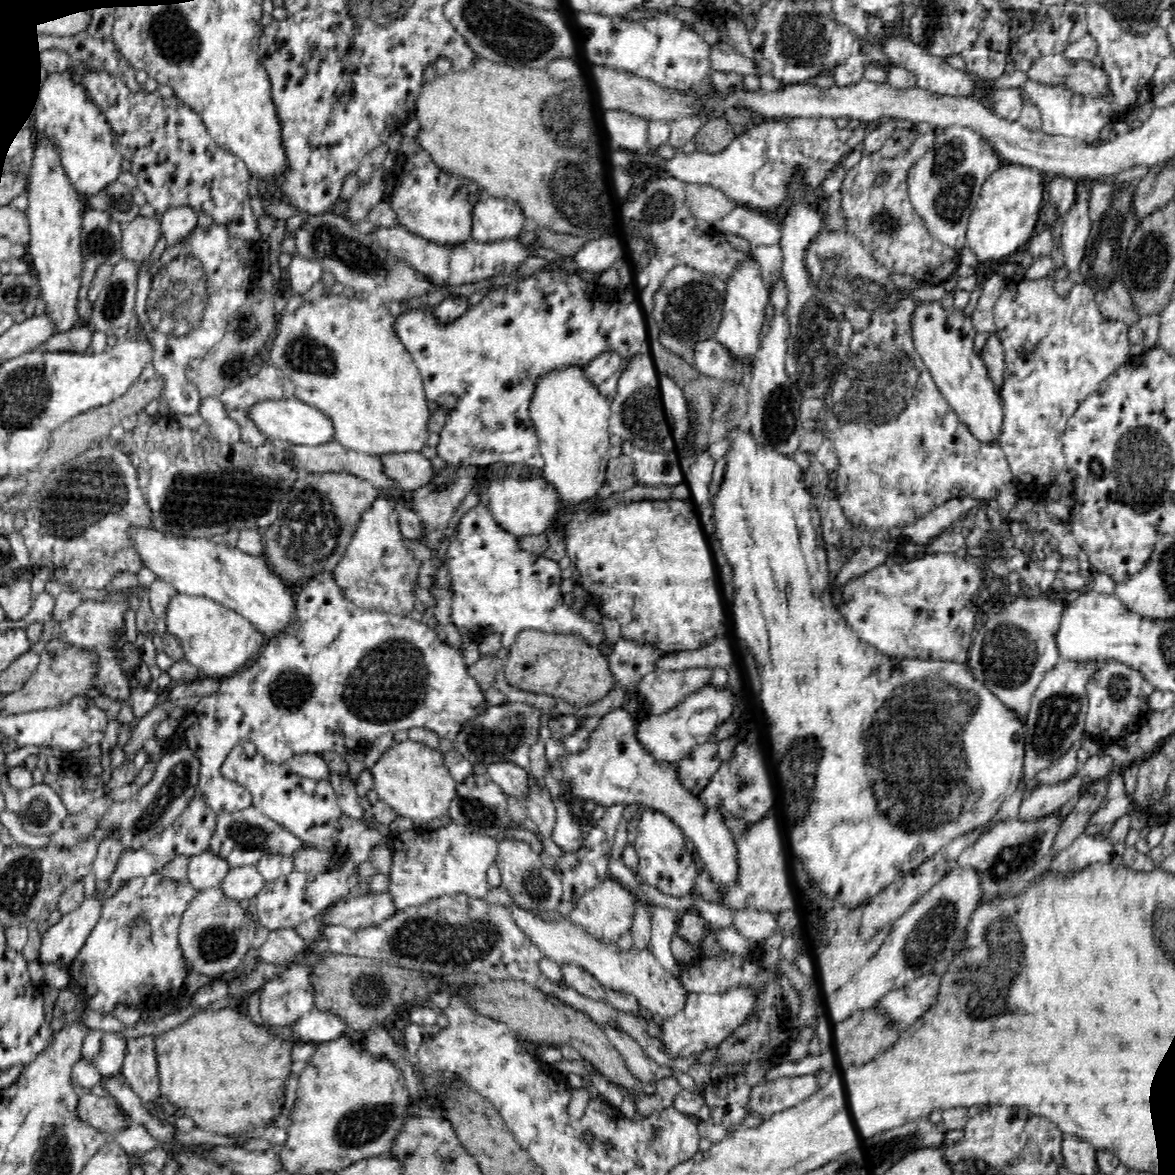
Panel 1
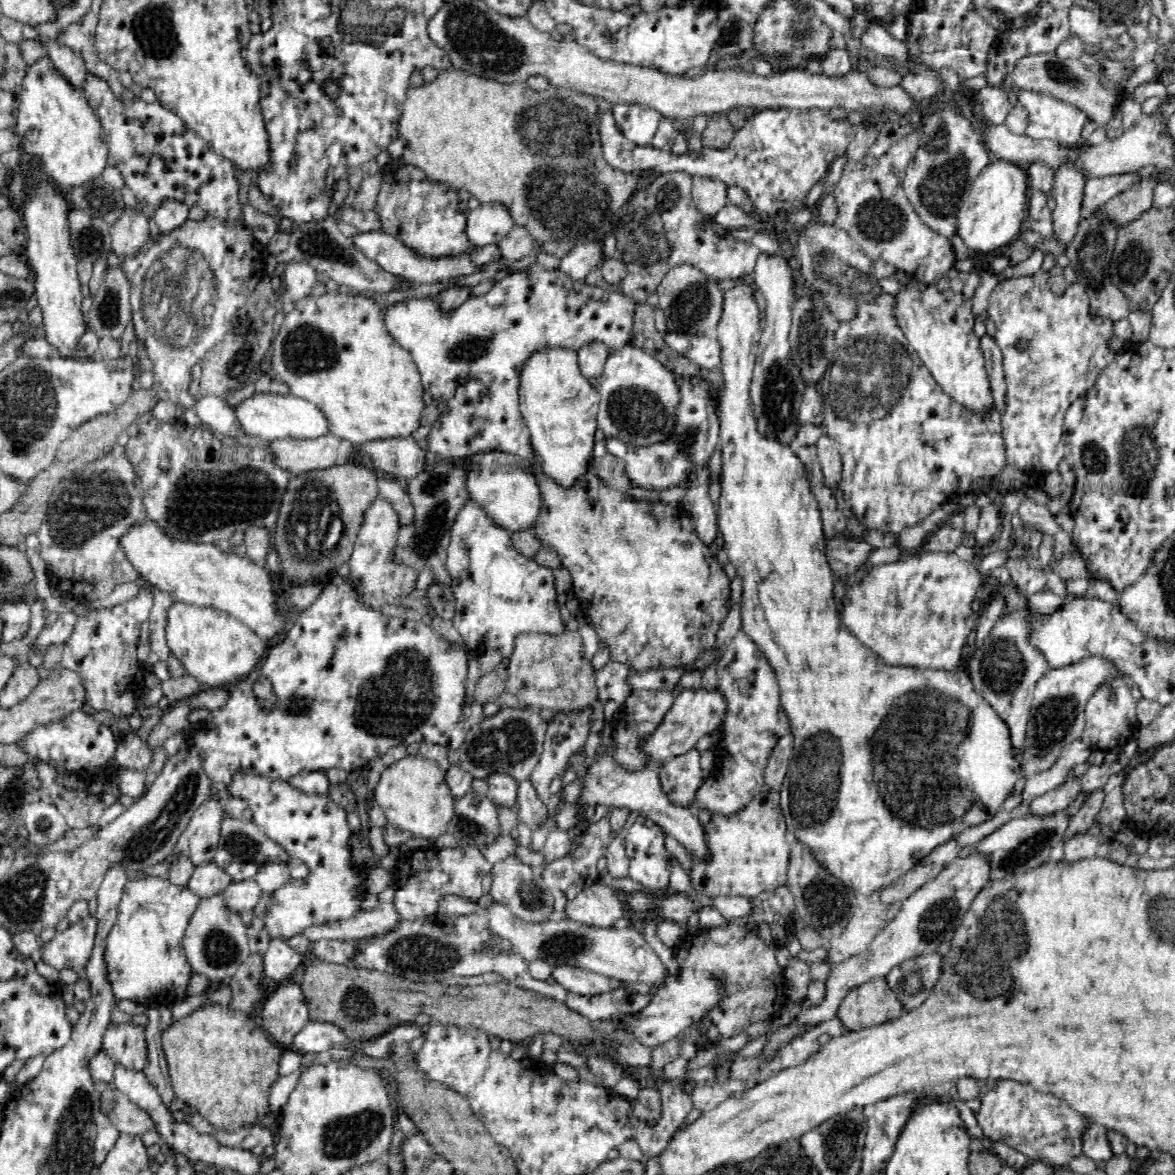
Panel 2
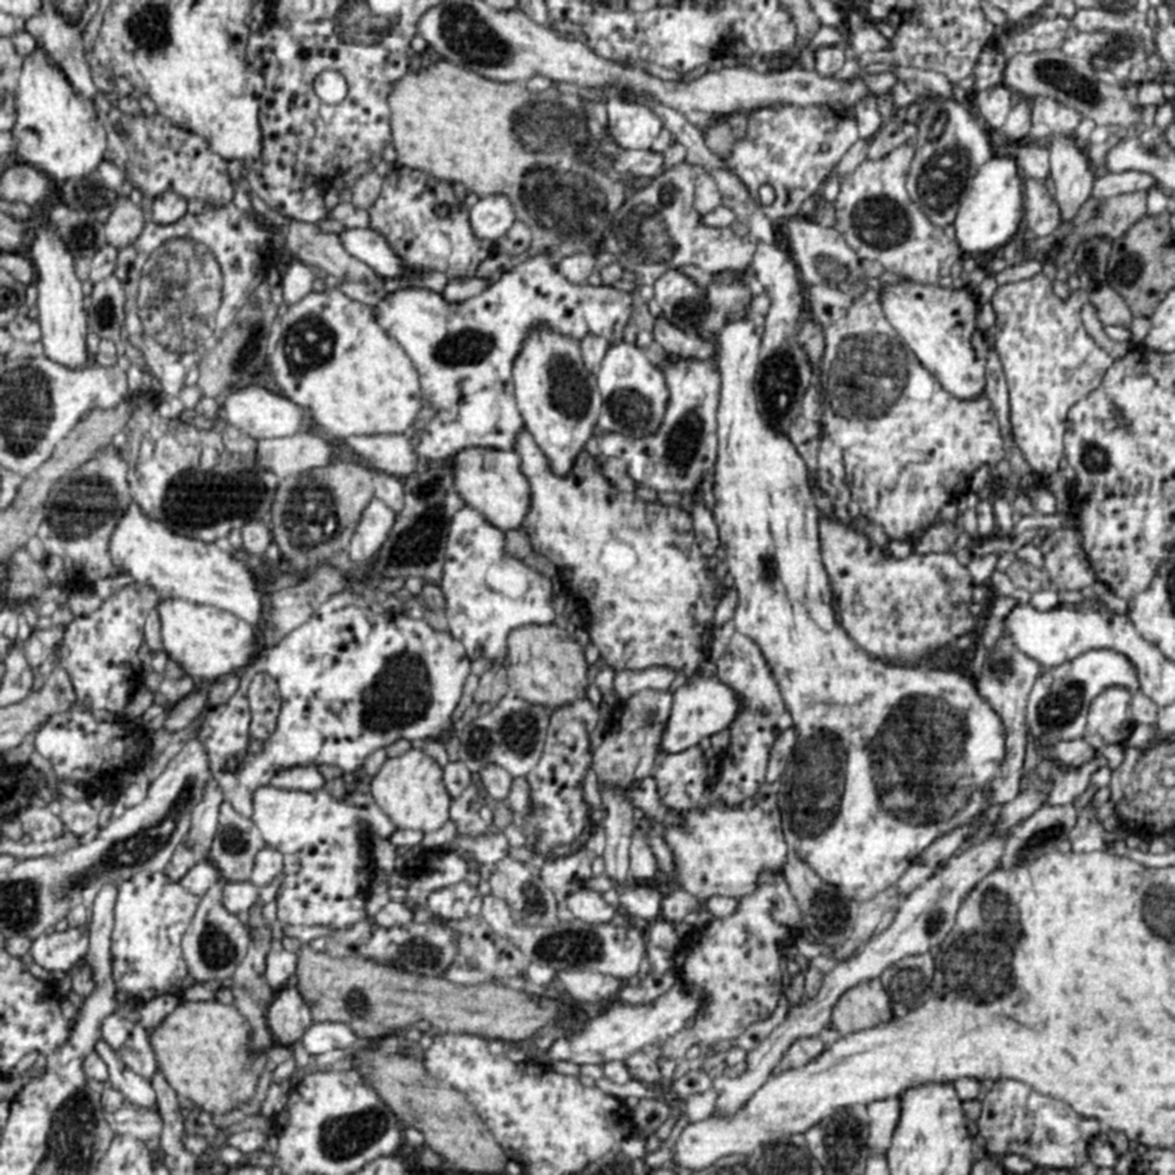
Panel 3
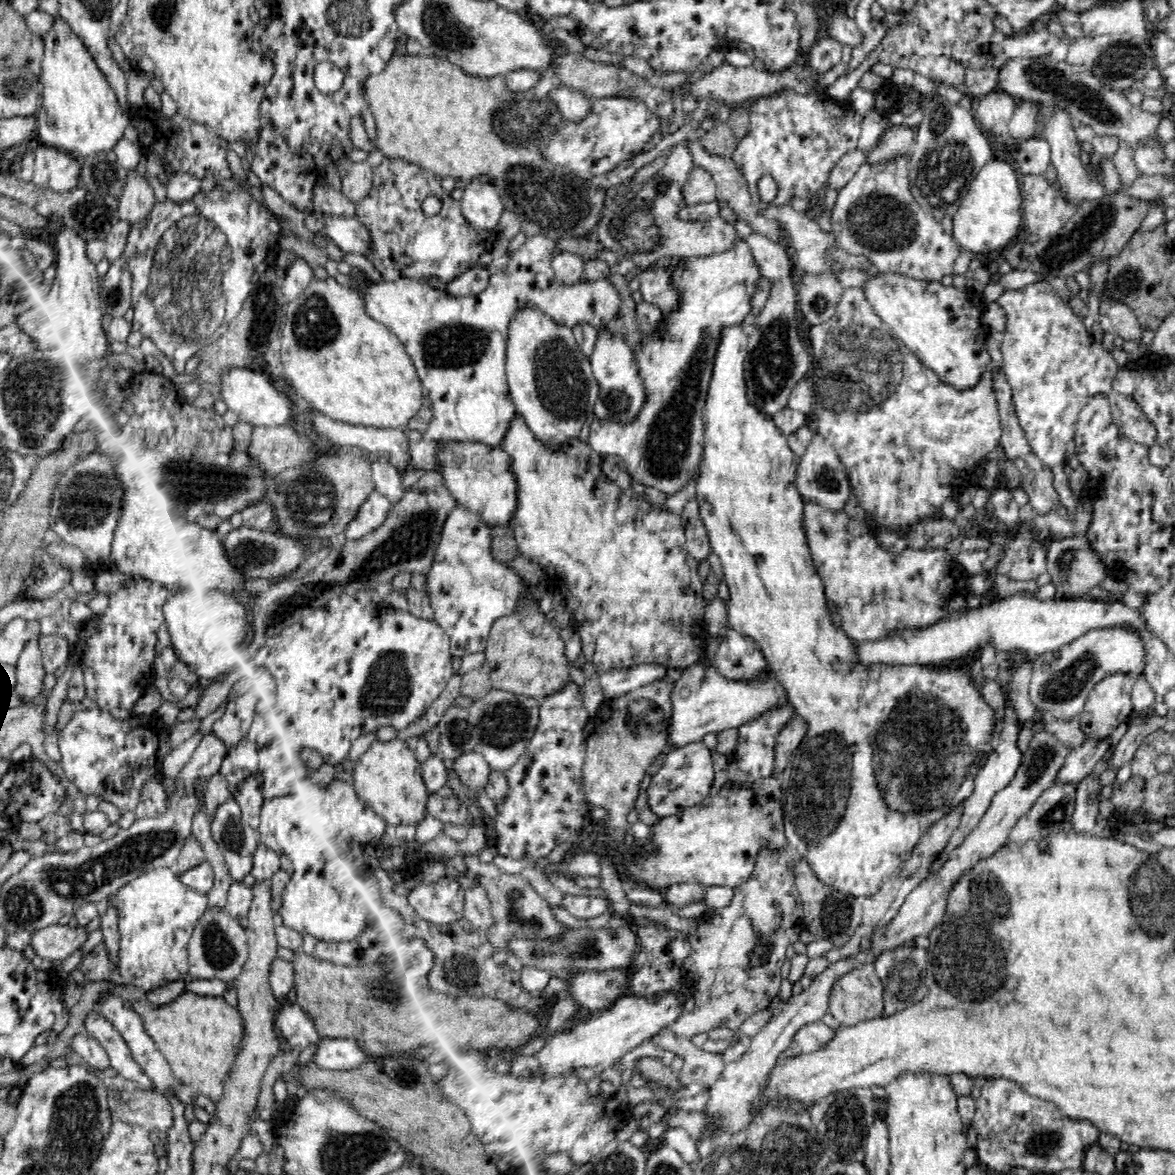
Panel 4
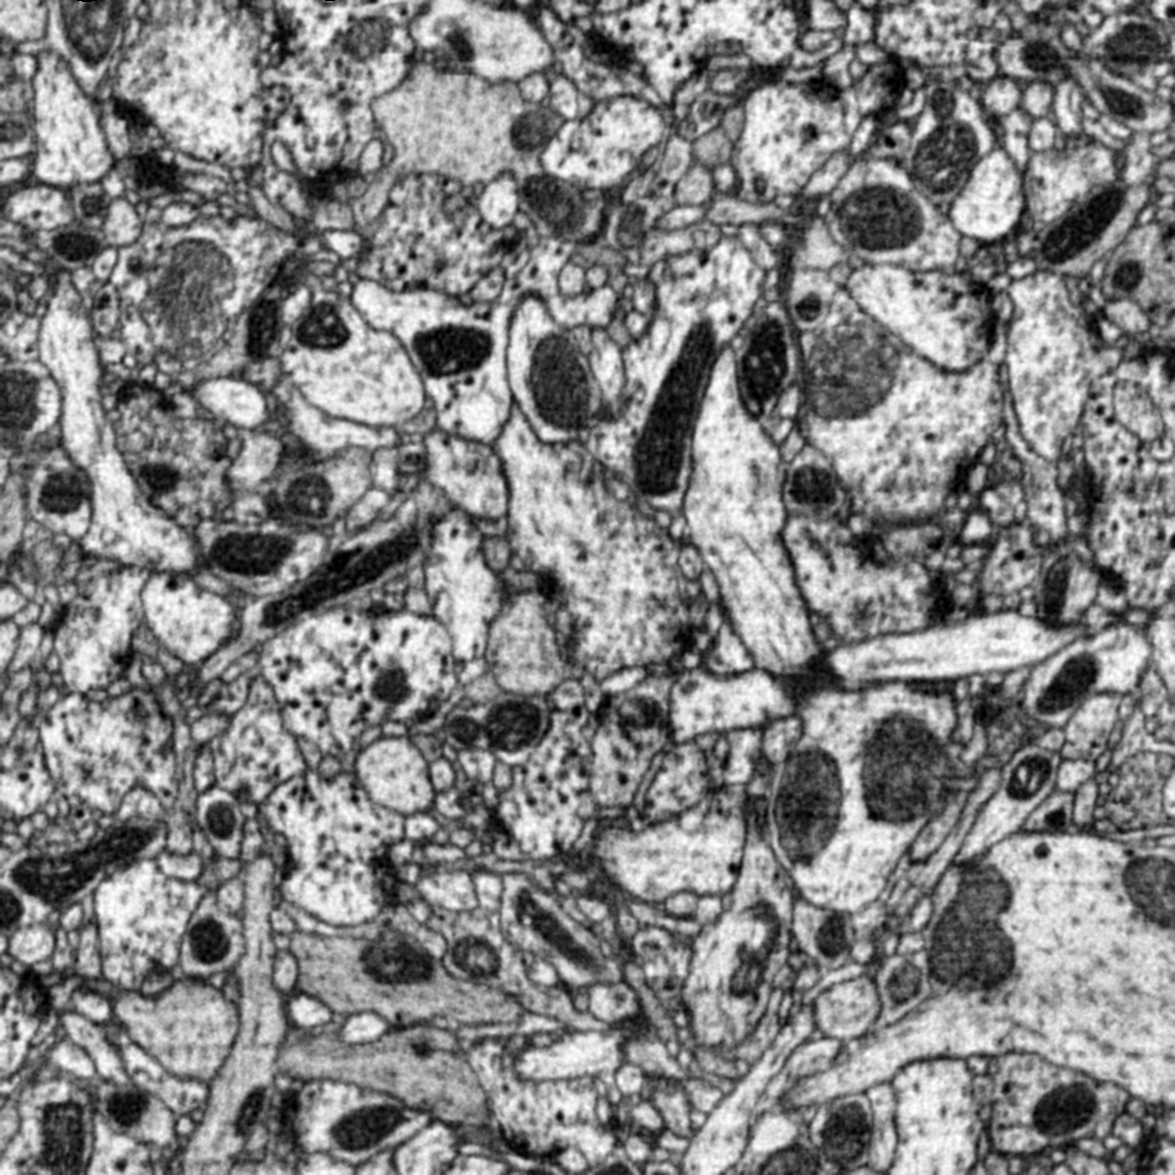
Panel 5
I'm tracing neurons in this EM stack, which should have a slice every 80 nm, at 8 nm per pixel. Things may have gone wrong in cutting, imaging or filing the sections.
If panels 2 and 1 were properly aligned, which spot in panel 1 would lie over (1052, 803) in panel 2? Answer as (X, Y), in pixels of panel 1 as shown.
(1056, 794)

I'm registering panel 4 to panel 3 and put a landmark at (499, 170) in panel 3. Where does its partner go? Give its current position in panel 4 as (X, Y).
(484, 167)

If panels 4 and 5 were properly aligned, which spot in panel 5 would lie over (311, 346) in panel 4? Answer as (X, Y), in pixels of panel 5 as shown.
(315, 357)

